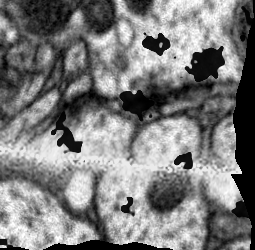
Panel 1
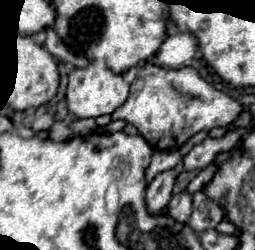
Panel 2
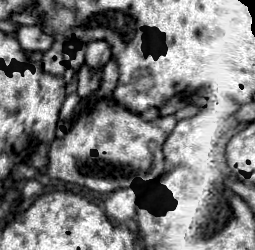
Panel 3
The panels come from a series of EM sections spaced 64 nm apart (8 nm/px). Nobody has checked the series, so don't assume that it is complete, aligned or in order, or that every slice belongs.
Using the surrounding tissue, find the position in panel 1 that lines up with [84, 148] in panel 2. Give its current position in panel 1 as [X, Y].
[164, 78]

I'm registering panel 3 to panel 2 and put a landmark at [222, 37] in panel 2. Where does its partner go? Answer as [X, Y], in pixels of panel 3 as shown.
[88, 230]

